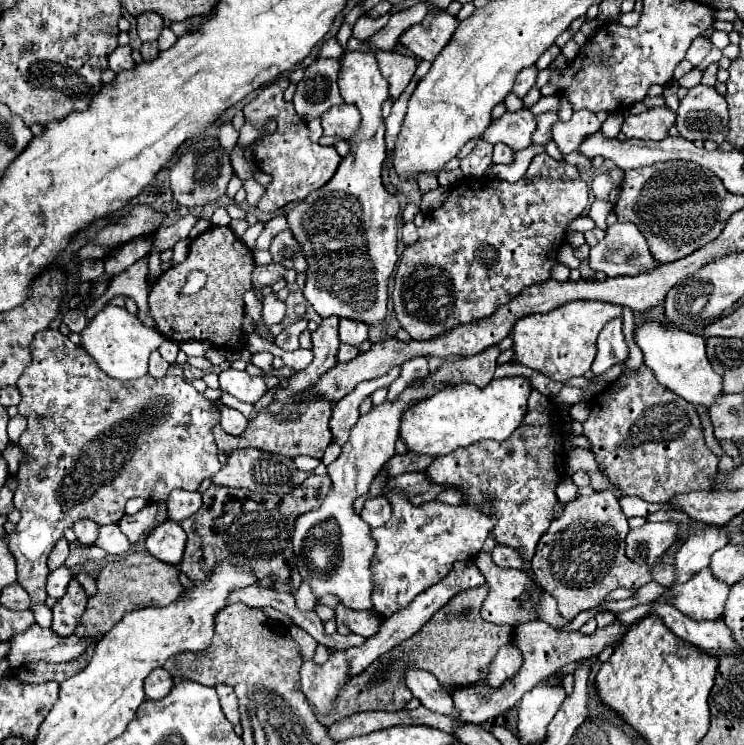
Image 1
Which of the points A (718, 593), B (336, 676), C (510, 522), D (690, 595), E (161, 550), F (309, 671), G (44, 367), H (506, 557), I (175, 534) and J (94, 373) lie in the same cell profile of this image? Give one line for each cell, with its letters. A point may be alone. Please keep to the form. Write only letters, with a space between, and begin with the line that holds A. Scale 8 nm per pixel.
A D
B F
C
E I
G J
H

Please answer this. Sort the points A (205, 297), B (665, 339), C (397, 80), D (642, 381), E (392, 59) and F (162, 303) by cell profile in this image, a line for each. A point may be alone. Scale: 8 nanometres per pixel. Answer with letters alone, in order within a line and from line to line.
A F
B
C E
D

